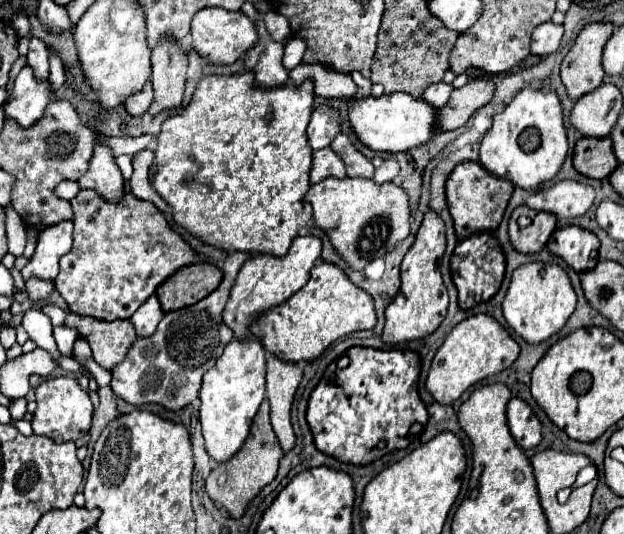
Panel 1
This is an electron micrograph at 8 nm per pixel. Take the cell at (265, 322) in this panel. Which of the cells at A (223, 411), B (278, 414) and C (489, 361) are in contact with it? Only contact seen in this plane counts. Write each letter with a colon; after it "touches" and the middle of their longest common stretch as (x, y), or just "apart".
A: touches (259, 340)
B: touches (281, 358)
C: apart

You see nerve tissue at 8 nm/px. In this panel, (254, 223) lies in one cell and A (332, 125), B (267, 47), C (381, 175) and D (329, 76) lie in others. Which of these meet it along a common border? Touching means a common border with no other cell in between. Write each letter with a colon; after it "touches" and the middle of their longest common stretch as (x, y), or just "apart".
A: touches (306, 133)
B: touches (260, 85)
C: apart
D: touches (304, 81)

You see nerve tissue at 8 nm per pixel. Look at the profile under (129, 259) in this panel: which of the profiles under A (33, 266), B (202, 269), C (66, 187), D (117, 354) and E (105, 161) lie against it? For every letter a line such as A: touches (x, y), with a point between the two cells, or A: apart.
A: touches (67, 252)
B: touches (174, 273)
C: touches (75, 195)
D: touches (96, 318)
E: touches (102, 195)

